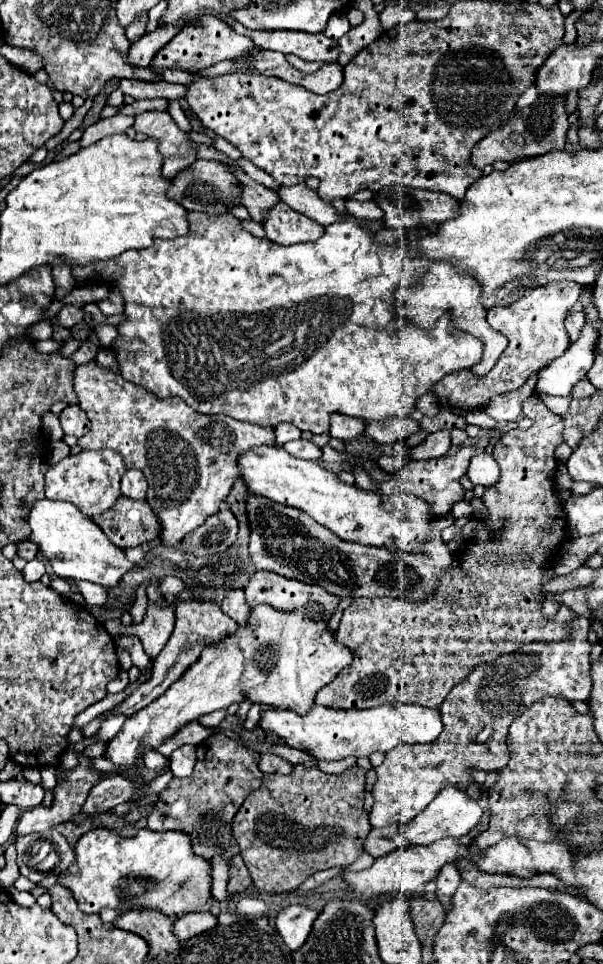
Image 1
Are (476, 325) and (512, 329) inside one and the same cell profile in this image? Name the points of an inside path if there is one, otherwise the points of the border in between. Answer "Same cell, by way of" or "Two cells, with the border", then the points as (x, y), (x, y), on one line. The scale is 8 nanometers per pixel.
Two cells, with the border (470, 369), (476, 376), (485, 376), (494, 368), (498, 358), (504, 353), (509, 344), (506, 336), (492, 328), (492, 325), (487, 321), (486, 309)

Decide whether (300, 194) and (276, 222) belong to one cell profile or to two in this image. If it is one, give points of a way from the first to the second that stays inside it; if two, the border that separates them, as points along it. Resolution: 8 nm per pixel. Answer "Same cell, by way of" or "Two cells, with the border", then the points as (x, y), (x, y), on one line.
Two cells, with the border (281, 201), (284, 201), (292, 210), (301, 212), (304, 216), (323, 224), (325, 227)

